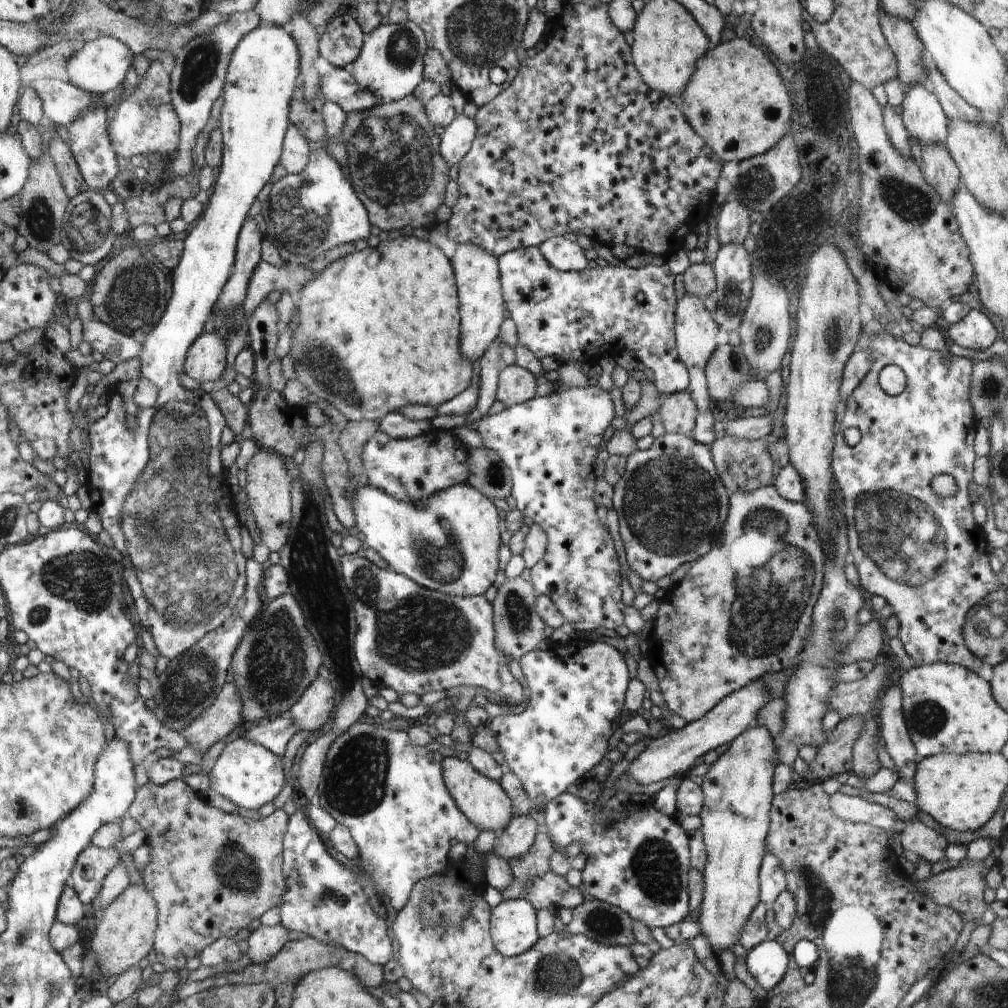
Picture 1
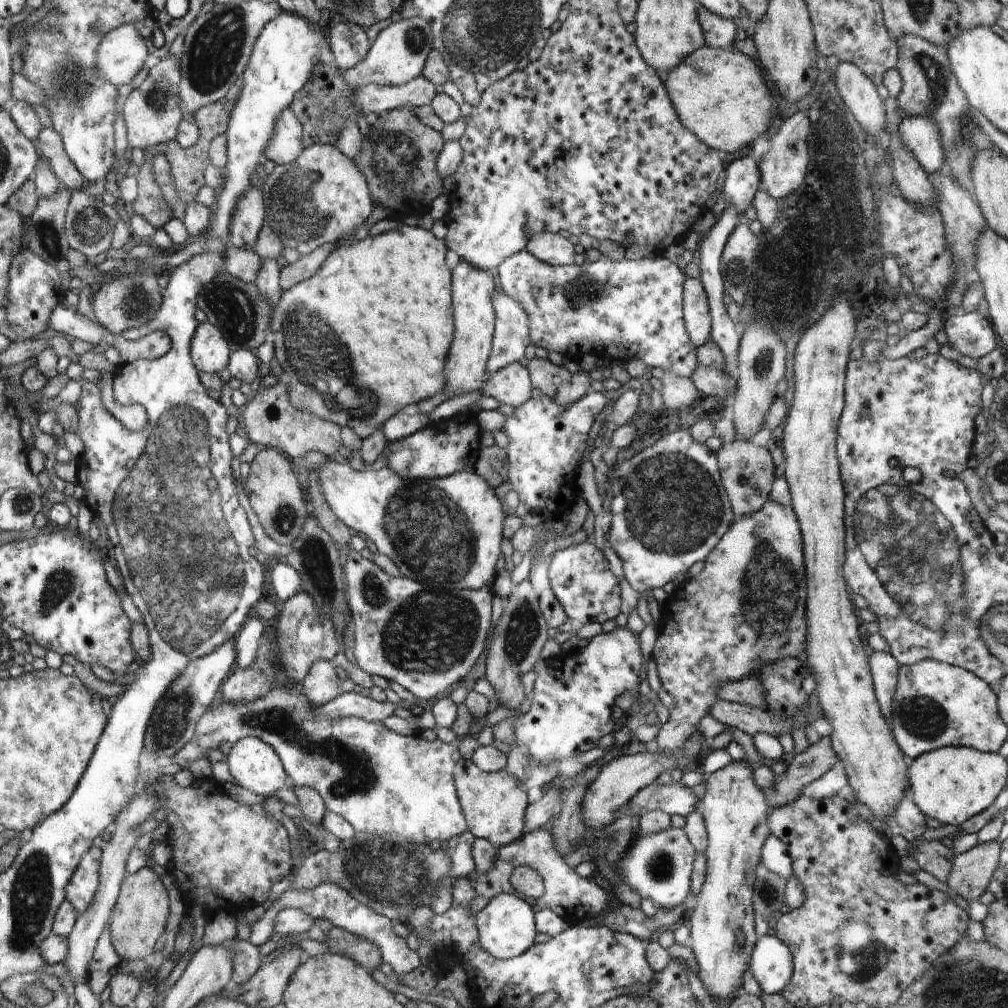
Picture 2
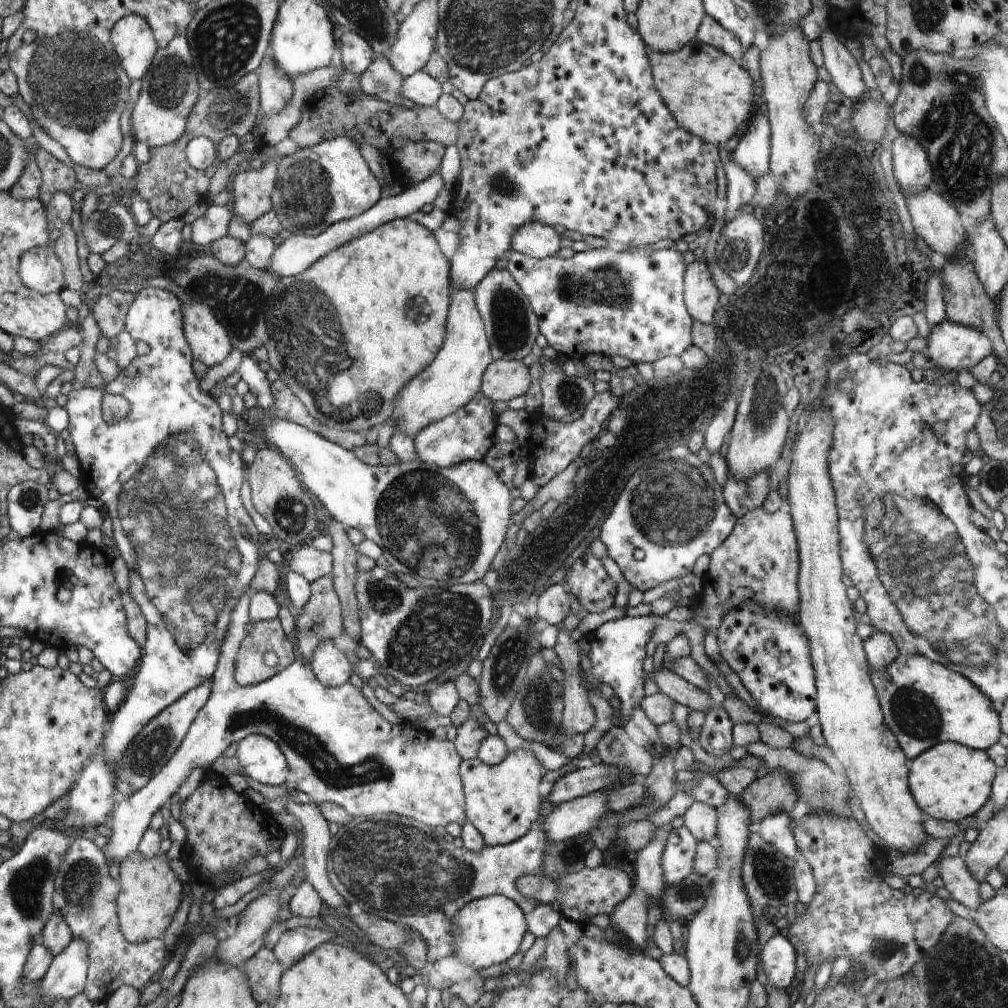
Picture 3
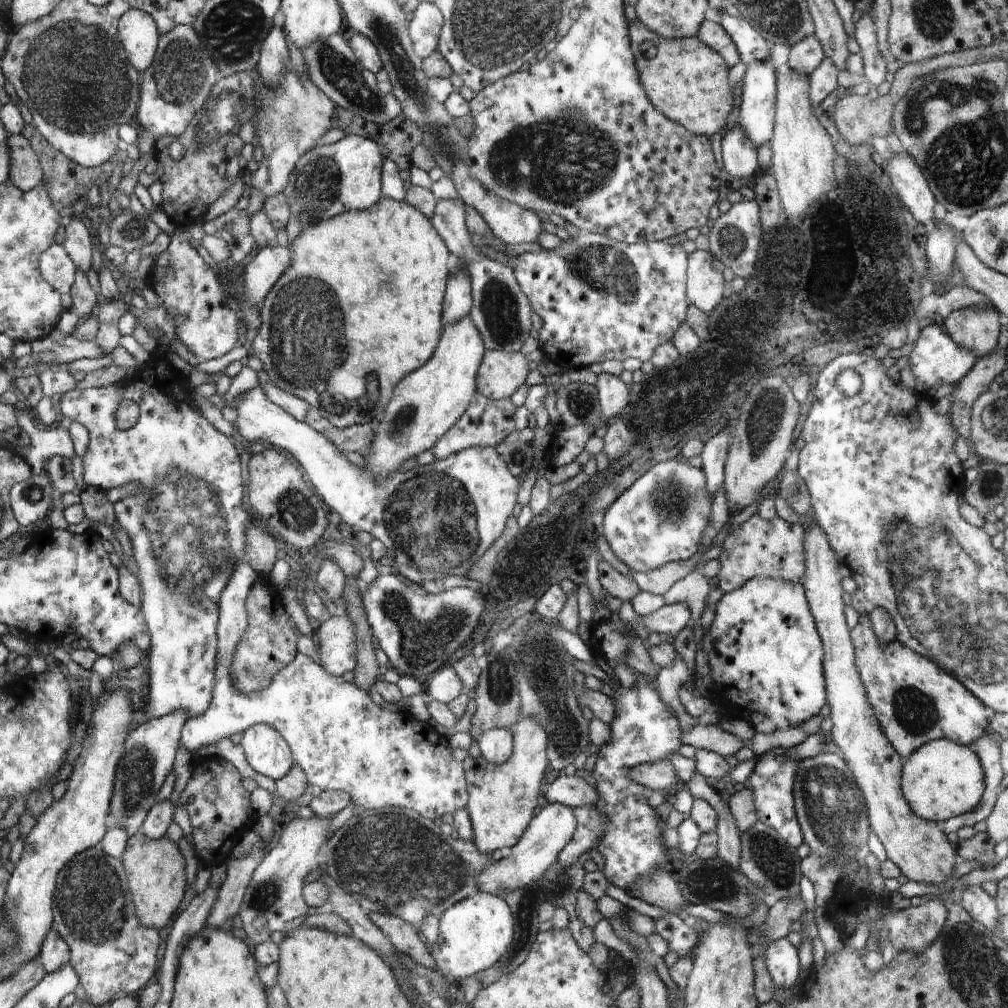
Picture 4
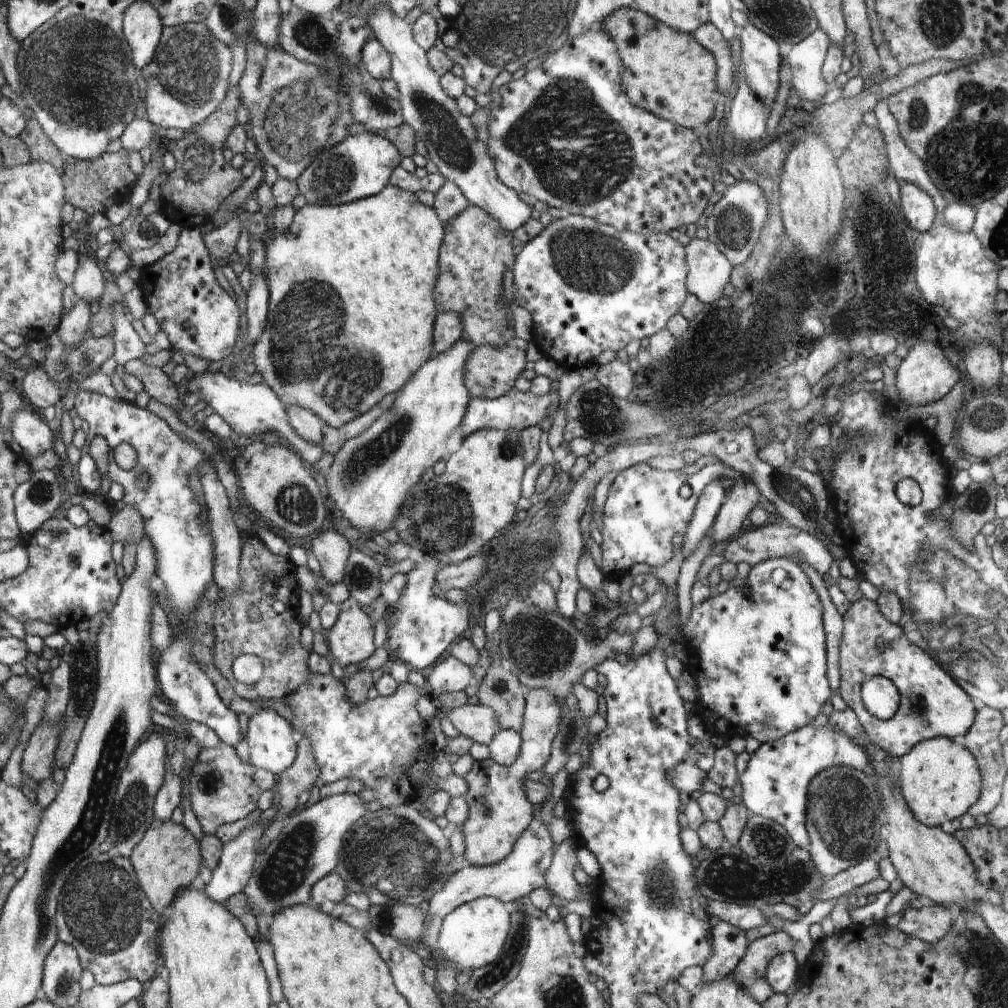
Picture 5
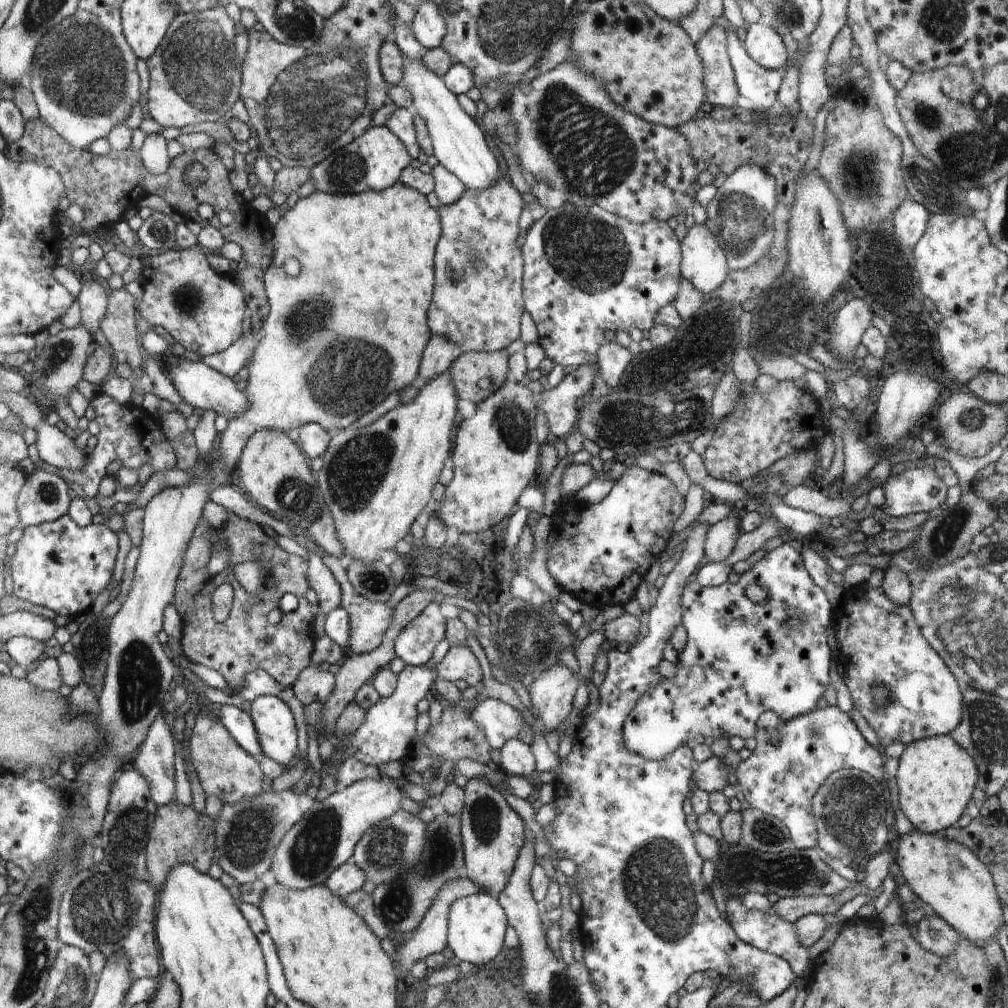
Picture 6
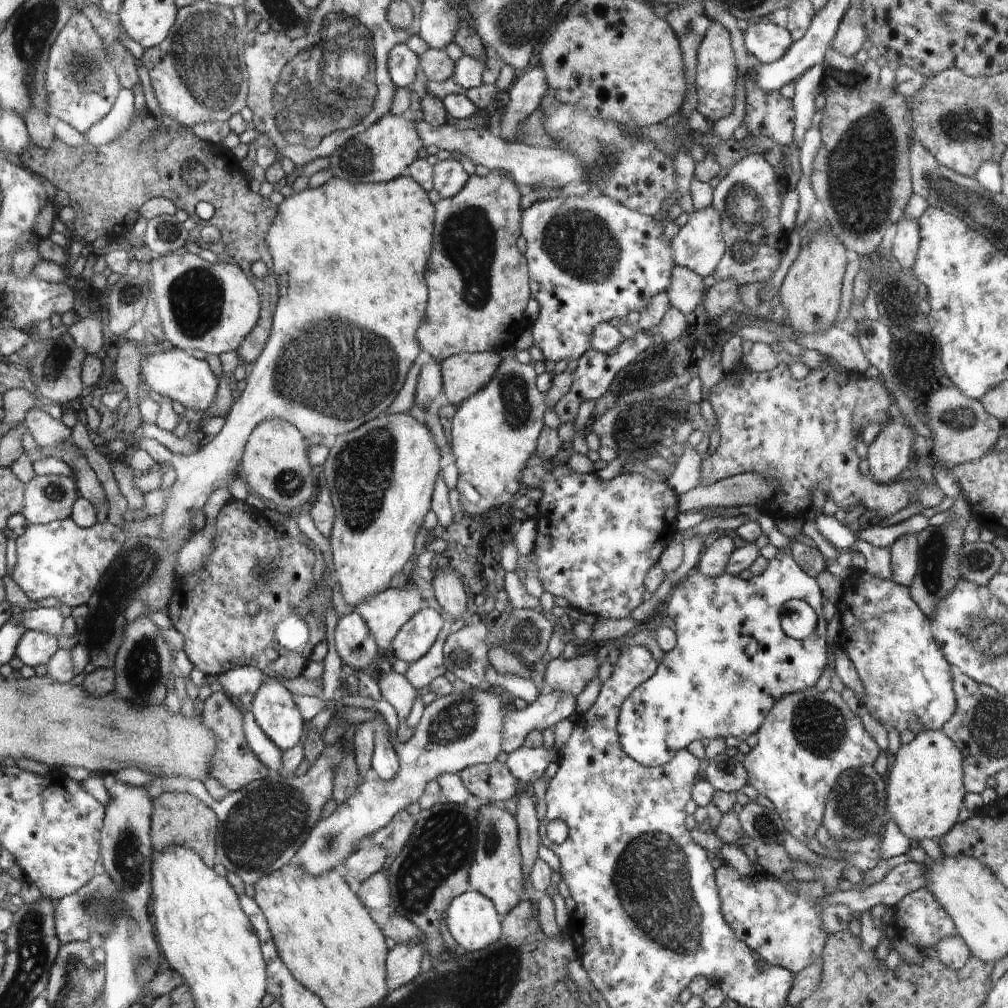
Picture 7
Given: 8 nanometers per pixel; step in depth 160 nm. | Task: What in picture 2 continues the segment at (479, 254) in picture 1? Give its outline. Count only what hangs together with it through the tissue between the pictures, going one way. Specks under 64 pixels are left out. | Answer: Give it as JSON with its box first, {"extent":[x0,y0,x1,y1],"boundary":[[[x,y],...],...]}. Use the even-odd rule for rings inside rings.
{"extent":[443,260,496,396],"boundary":[[[460,260],[454,268],[454,324],[458,324],[458,332],[454,332],[454,348],[450,347],[450,360],[445,360],[446,388],[443,392],[452,396],[466,394],[482,389],[487,377],[487,364],[492,352],[493,332],[496,330],[496,313],[493,309],[494,278],[491,271],[475,269],[465,260]]]}

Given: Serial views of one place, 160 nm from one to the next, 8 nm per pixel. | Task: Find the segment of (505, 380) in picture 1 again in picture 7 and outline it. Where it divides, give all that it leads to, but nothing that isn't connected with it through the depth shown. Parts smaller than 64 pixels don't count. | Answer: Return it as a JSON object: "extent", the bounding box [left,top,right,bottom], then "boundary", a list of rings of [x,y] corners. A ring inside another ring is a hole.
{"extent":[441,352,500,406],"boundary":[[[492,352],[458,354],[441,362],[444,394],[452,405],[460,406],[479,391],[496,374],[500,356]]]}

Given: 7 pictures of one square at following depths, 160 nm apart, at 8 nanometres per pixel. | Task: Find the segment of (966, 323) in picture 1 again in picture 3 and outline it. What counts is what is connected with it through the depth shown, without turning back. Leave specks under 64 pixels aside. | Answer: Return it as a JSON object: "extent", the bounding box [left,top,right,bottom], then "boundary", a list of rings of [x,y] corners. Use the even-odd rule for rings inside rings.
{"extent":[924,318,991,373],"boundary":[[[948,318],[930,329],[924,352],[944,373],[970,370],[991,353],[991,340],[980,329],[956,324]]]}

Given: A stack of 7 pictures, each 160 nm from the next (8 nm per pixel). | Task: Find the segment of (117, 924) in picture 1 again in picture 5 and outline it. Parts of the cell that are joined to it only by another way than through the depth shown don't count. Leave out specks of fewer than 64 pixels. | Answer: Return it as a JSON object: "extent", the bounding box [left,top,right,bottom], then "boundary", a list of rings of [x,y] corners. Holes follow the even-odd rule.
{"extent":[130,818,200,912],"boundary":[[[171,818],[165,821],[158,819],[148,829],[141,842],[133,848],[130,860],[146,896],[153,907],[162,912],[166,906],[171,906],[177,892],[198,876],[200,844],[183,823],[177,824]]]}

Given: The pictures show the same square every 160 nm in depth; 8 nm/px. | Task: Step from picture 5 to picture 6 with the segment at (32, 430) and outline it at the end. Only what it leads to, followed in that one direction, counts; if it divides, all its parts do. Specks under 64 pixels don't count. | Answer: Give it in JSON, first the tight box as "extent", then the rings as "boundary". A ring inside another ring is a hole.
{"extent":[36,423,87,471],"boundary":[[[42,423],[36,430],[38,454],[41,460],[59,469],[82,471],[87,451],[76,447],[74,441],[58,427]]]}

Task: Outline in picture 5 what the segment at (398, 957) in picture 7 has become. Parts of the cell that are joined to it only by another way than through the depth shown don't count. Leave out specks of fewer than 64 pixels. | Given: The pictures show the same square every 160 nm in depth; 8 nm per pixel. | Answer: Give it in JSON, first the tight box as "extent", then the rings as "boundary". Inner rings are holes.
{"extent":[423,816,554,952],"boundary":[[[536,816],[531,826],[521,838],[517,840],[512,854],[501,863],[487,867],[479,867],[466,864],[456,871],[446,882],[444,888],[429,900],[428,914],[424,918],[423,938],[430,952],[437,948],[439,932],[444,917],[448,916],[458,905],[466,901],[480,897],[494,897],[503,903],[518,901],[520,897],[526,896],[534,889],[544,887],[546,869],[553,859],[554,844],[548,832],[546,824]]]}

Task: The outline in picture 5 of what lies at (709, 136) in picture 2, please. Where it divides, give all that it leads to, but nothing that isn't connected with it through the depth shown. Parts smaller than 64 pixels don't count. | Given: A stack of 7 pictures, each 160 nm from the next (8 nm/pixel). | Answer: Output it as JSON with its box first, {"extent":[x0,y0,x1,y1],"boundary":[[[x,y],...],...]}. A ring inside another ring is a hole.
{"extent":[600,7,718,129],"boundary":[[[633,7],[616,9],[601,22],[600,28],[618,44],[617,51],[622,52],[621,80],[626,80],[626,90],[630,92],[629,99],[634,100],[634,105],[638,104],[640,108],[646,109],[654,116],[689,129],[712,120],[715,113],[712,94],[718,91],[715,83],[717,64],[714,55],[692,34],[670,28],[648,13]]]}

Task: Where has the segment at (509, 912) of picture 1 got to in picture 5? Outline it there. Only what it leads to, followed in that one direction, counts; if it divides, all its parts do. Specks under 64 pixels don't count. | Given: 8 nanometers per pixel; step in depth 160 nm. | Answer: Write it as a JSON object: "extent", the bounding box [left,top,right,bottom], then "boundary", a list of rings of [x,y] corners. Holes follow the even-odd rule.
{"extent":[437,897,511,972],"boundary":[[[480,897],[466,901],[464,904],[458,905],[448,916],[444,917],[441,929],[439,932],[439,941],[437,942],[437,948],[446,956],[447,959],[441,958],[441,960],[448,961],[452,966],[458,966],[466,972],[471,969],[477,969],[483,966],[492,964],[506,942],[511,927],[510,914],[508,910],[504,908],[504,903],[500,902],[494,897]]]}

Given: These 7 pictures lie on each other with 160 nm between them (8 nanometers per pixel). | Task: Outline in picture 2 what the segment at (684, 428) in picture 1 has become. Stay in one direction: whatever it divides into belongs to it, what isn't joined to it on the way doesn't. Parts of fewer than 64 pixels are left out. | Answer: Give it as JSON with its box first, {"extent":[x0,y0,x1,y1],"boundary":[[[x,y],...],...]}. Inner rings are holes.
{"extent":[649,367,697,410],"boundary":[[[654,367],[649,377],[656,377],[662,383],[661,395],[666,407],[672,410],[690,407],[697,398],[697,388],[690,377],[681,377],[672,371]]]}

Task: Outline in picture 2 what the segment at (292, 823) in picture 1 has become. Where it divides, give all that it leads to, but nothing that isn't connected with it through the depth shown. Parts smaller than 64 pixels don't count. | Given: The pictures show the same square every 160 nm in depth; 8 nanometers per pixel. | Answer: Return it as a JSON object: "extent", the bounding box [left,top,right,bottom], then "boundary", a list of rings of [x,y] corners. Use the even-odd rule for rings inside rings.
{"extent":[248,883,422,976],"boundary":[[[320,883],[312,889],[303,890],[288,890],[279,899],[271,905],[251,925],[251,934],[248,940],[255,945],[262,945],[264,942],[272,938],[275,933],[275,920],[277,914],[285,908],[297,908],[307,912],[307,915],[313,916],[316,919],[324,918],[332,922],[335,927],[343,928],[352,934],[372,941],[381,950],[381,958],[383,962],[391,964],[392,970],[397,976],[410,974],[414,968],[418,968],[422,962],[418,958],[418,954],[414,950],[408,948],[408,944],[404,942],[404,938],[396,936],[392,930],[390,919],[384,915],[376,914],[376,911],[369,906],[363,905],[356,896],[352,896],[345,889],[341,889],[338,885],[332,883]]]}

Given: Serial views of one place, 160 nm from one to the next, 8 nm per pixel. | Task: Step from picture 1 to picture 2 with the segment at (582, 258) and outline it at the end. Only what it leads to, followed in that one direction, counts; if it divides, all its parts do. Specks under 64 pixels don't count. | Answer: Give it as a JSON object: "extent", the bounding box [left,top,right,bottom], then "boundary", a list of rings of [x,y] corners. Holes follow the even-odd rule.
{"extent":[524,231,576,265],"boundary":[[[548,231],[532,233],[524,250],[551,265],[572,264],[576,254],[569,239]]]}

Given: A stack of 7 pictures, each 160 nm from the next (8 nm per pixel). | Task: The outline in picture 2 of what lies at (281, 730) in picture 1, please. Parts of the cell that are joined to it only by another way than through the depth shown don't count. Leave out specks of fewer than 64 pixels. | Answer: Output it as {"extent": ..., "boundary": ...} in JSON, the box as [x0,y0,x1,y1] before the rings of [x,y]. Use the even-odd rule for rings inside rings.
{"extent":[315,693,397,723],"boundary":[[[343,693],[329,703],[323,704],[321,708],[315,708],[317,715],[326,715],[329,719],[336,717],[362,717],[364,720],[375,720],[383,723],[388,716],[394,714],[397,704],[390,701],[380,702],[371,696],[359,693]]]}

